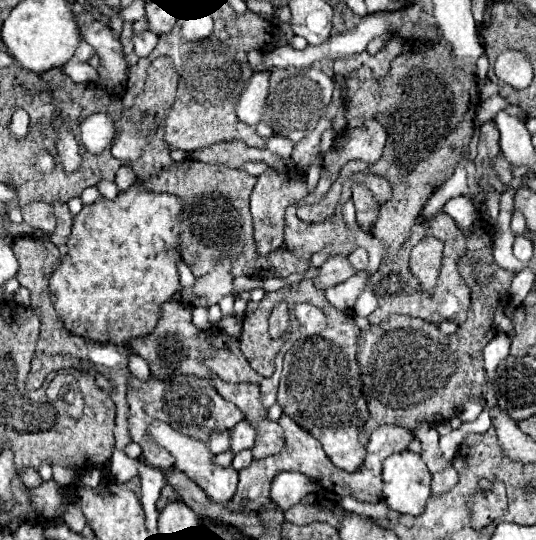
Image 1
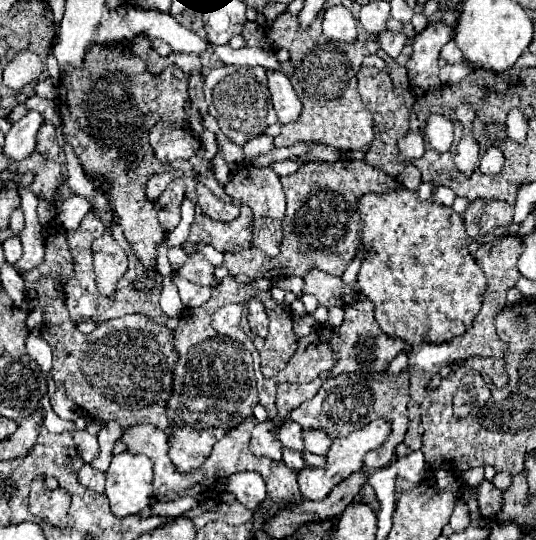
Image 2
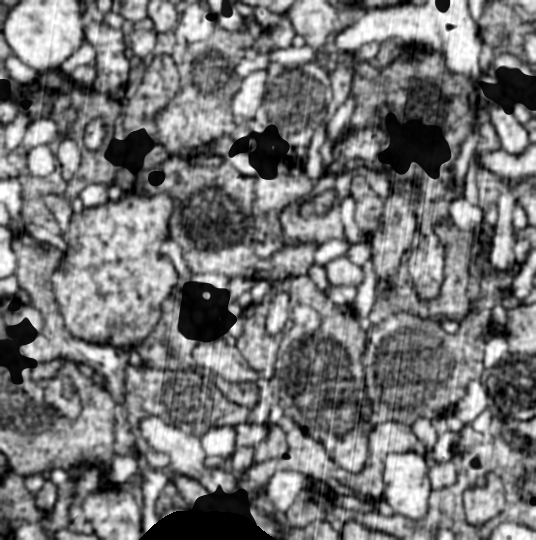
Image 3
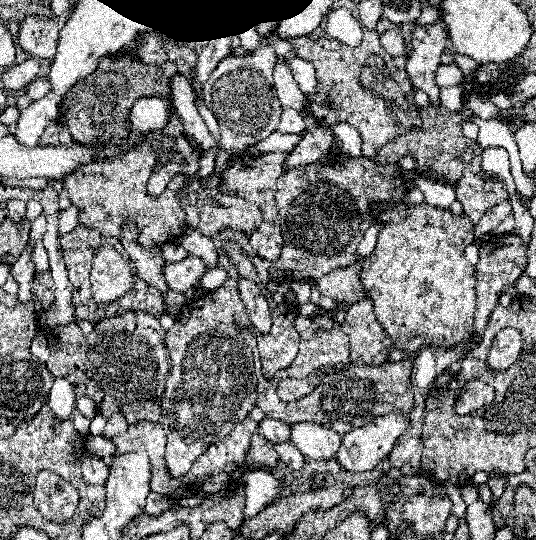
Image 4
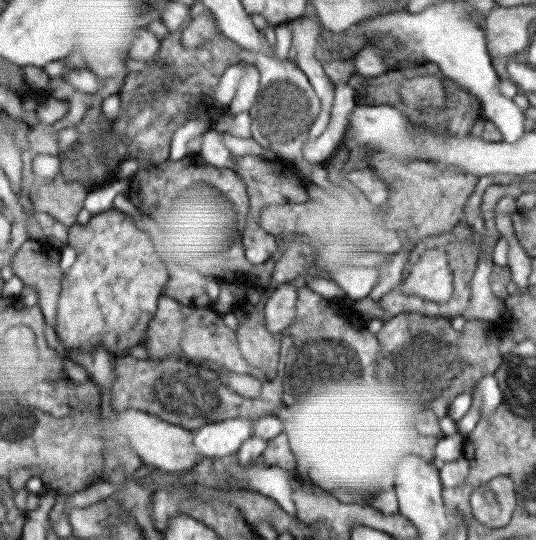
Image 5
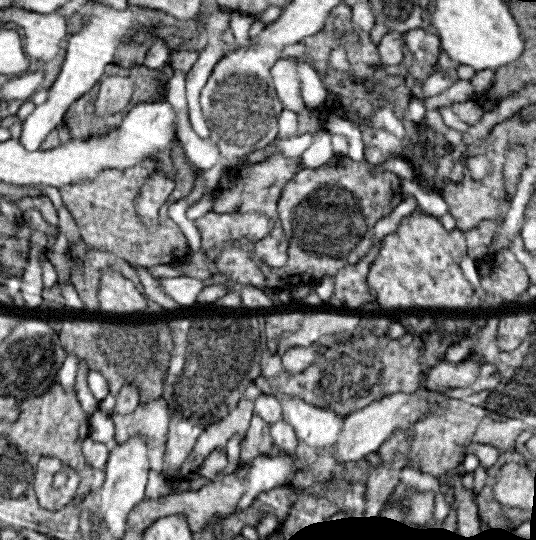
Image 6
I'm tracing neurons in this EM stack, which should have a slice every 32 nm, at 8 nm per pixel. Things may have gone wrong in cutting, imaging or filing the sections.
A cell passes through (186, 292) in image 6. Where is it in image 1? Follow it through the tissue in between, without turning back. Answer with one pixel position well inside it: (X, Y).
(335, 271)

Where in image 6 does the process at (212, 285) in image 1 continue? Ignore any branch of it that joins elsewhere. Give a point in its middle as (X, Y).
(351, 285)

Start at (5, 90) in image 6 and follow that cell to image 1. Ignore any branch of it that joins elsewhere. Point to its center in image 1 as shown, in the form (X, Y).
(513, 67)

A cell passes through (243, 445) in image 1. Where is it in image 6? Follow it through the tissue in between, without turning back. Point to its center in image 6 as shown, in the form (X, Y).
(267, 406)

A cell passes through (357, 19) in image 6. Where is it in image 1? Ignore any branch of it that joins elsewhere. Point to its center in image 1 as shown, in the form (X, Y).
(161, 18)

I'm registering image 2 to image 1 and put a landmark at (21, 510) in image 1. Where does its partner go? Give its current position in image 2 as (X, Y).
(514, 510)

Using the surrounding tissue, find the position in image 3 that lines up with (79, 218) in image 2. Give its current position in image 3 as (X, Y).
(456, 218)

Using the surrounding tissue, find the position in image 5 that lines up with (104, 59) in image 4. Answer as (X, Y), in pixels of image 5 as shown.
(432, 64)

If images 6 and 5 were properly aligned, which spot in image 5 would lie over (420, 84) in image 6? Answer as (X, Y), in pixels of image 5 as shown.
(106, 81)

